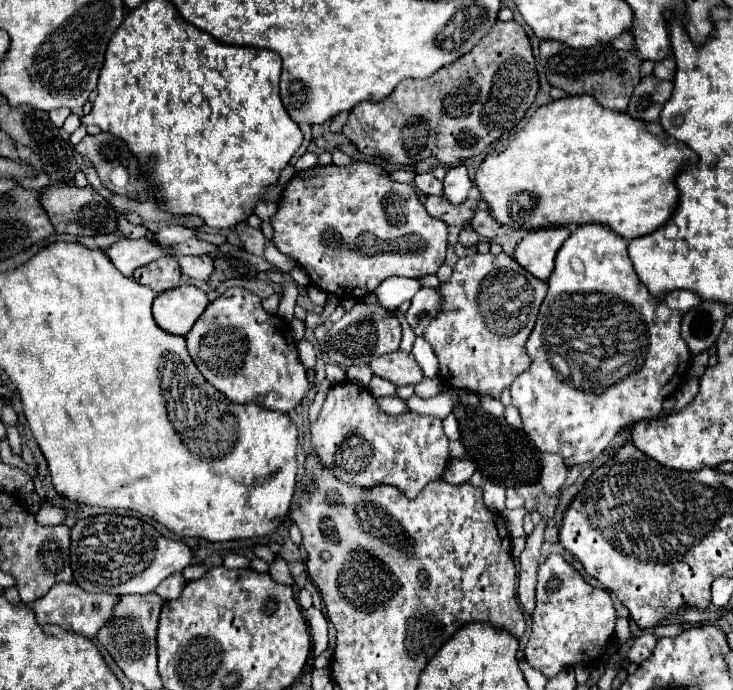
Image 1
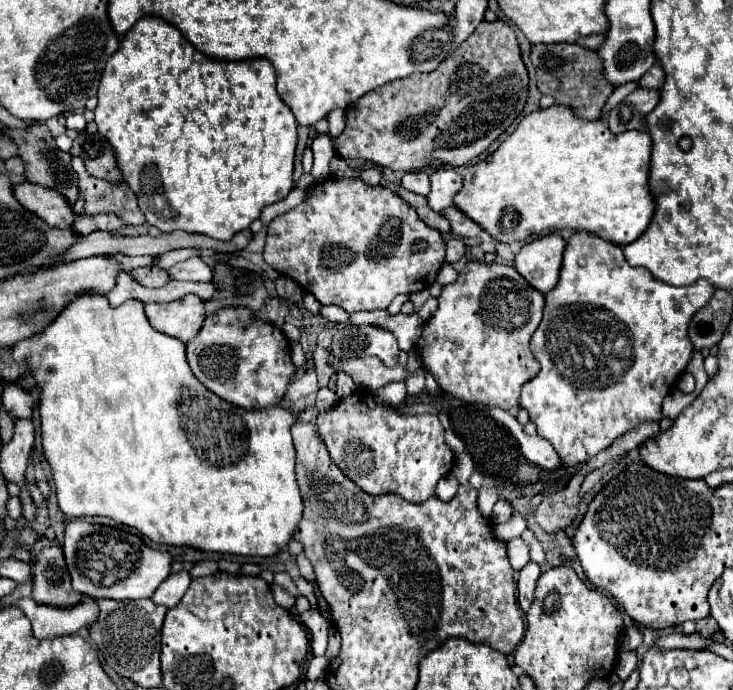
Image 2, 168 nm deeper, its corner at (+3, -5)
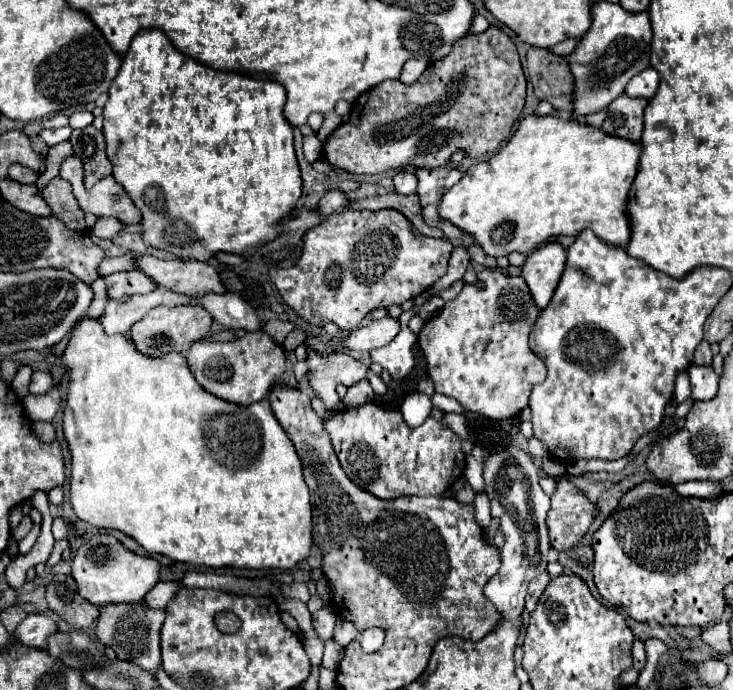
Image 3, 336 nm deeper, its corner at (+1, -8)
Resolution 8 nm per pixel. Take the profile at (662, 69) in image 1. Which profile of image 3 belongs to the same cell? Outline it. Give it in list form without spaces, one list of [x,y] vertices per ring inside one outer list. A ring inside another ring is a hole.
[[[646,68],[642,72],[638,72],[626,86],[626,94],[632,98],[646,98],[650,100],[660,84],[660,76],[654,68]]]

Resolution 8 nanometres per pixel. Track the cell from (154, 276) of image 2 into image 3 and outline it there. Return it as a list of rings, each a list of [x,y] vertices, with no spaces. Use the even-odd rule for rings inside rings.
[[[116,272],[104,278],[108,286],[108,298],[114,300],[126,300],[132,294],[148,294],[156,290],[156,282],[150,276],[144,276],[144,272]]]

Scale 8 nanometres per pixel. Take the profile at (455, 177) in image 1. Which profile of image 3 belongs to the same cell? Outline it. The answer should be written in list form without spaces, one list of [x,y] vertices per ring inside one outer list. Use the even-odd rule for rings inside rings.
[[[440,166],[434,170],[418,170],[416,172],[418,180],[420,180],[420,188],[418,188],[418,198],[422,202],[422,206],[430,206],[430,204],[438,204],[442,200],[442,196],[446,194],[446,190],[450,190],[460,178],[462,172],[450,166]]]

